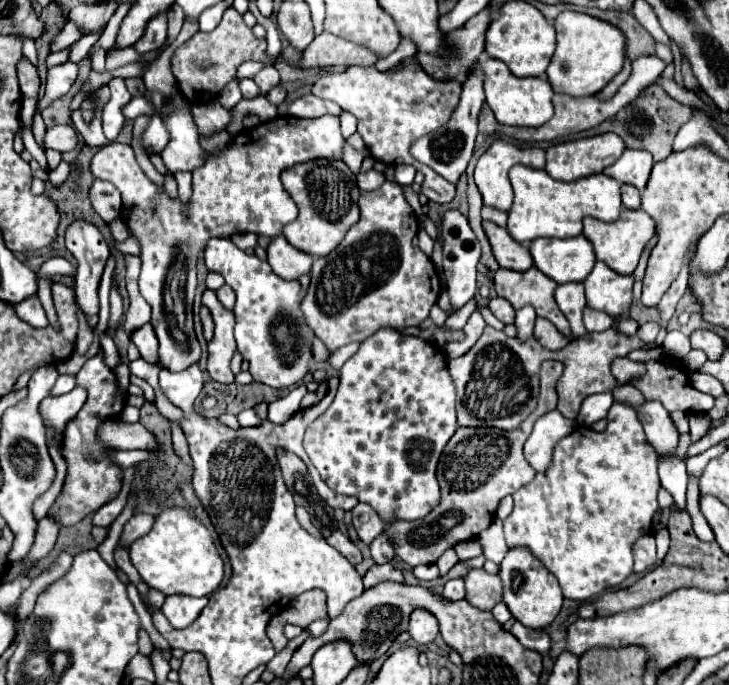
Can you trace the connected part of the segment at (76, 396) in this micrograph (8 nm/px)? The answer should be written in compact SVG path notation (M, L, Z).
M74 388L72 392L68 394L62 394L62 396L46 396L38 410L40 410L40 416L44 420L44 426L46 428L54 428L54 444L58 444L58 448L62 446L62 430L66 428L68 420L82 408L86 400L86 390L82 388Z

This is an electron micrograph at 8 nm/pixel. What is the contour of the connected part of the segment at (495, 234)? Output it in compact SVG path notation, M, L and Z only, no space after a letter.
M484 222L484 232L490 240L492 252L496 262L500 264L500 268L508 268L508 270L528 270L532 268L532 256L528 252L526 246L518 244L506 228L496 226L494 222Z

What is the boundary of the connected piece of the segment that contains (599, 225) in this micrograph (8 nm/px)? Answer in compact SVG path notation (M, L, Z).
M622 210L616 222L602 222L596 218L586 218L582 234L592 242L596 260L606 262L618 274L632 274L634 268L638 266L638 258L640 258L644 244L654 236L654 220L644 210Z

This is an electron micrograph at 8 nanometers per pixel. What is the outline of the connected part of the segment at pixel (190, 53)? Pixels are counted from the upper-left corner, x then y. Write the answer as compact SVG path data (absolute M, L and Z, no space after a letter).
M228 8L220 20L220 24L212 32L196 32L190 40L178 46L172 54L172 72L178 80L178 88L184 98L190 102L200 98L202 94L218 96L220 90L234 80L236 70L242 62L248 60L266 60L266 40L256 38L252 30L244 24L242 14L236 8Z

